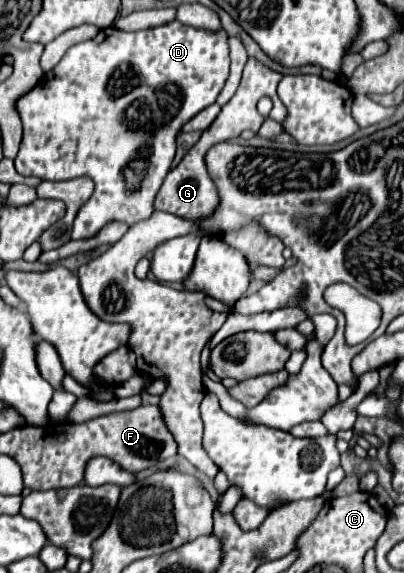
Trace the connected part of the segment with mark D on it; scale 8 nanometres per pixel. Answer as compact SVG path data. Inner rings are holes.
M174 20L170 24L164 26L156 26L156 28L148 28L148 30L138 30L138 32L122 32L118 28L104 28L98 32L96 38L74 44L64 56L62 60L56 64L56 68L52 68L50 72L44 74L44 78L40 80L40 84L30 90L28 94L24 94L18 100L18 112L24 124L24 138L20 144L20 152L18 152L18 164L16 170L24 176L38 176L42 180L72 180L72 178L80 178L80 176L88 176L94 180L94 194L90 196L90 200L80 208L76 220L74 220L74 230L72 230L72 238L74 240L82 240L82 238L92 238L96 236L108 222L120 220L120 222L128 222L128 224L136 224L142 220L148 220L154 212L154 198L164 182L164 176L170 170L170 164L174 160L176 154L176 134L180 132L180 128L192 118L196 116L200 110L204 110L206 106L216 102L216 96L220 94L226 78L228 78L228 66L230 66L230 58L228 58L228 34L224 30L220 32L206 32L206 30L196 30L190 26L184 26L182 22ZM134 120L134 122L132 122ZM128 166L130 166L130 196L128 196Z

